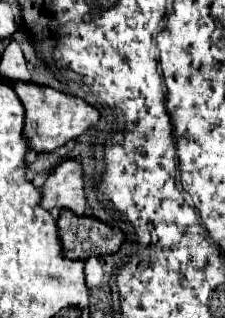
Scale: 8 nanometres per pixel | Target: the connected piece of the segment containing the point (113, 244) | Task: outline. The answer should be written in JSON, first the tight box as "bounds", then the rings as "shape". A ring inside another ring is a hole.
{"bounds":[57,210,125,260],"shape":[[[61,210],[57,228],[63,256],[77,260],[113,254],[125,240],[119,228],[111,228],[93,216],[75,216],[69,210]]]}

